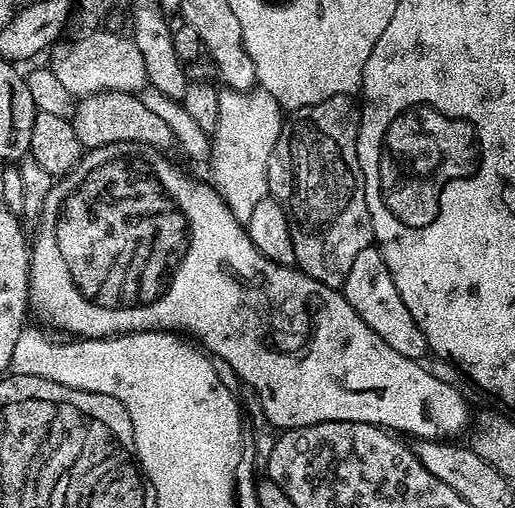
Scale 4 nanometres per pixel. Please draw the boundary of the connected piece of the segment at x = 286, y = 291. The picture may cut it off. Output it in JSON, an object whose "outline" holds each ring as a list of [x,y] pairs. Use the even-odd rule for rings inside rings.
{"outline":[[[117,142],[116,144],[110,144],[109,146],[101,146],[100,148],[92,148],[84,151],[81,159],[75,164],[75,169],[72,172],[66,172],[63,176],[58,177],[52,183],[49,194],[45,198],[45,206],[43,212],[37,217],[37,224],[39,229],[35,232],[35,240],[30,241],[29,251],[31,253],[31,271],[29,273],[29,304],[35,312],[44,320],[47,324],[52,324],[55,328],[60,328],[61,331],[67,332],[63,334],[70,334],[75,338],[90,338],[92,336],[121,336],[125,332],[154,332],[156,330],[162,330],[164,332],[173,332],[176,334],[188,334],[192,332],[196,336],[194,339],[198,341],[200,345],[212,357],[217,359],[224,359],[229,362],[230,366],[239,376],[240,381],[244,385],[247,384],[255,391],[255,396],[259,399],[259,408],[263,411],[263,416],[269,423],[275,427],[275,430],[286,430],[289,428],[300,428],[301,426],[313,426],[314,424],[320,424],[326,420],[344,420],[345,422],[361,422],[362,424],[376,424],[378,428],[385,428],[395,434],[402,434],[407,438],[414,438],[415,440],[446,440],[448,442],[454,441],[459,438],[459,435],[463,431],[466,433],[469,428],[469,421],[472,419],[473,412],[467,409],[467,400],[450,384],[447,380],[442,380],[439,376],[434,376],[431,372],[426,372],[422,367],[424,366],[418,360],[410,360],[405,358],[405,354],[397,354],[397,350],[393,350],[393,346],[387,345],[384,340],[377,338],[377,334],[373,334],[373,330],[369,330],[369,326],[365,326],[365,322],[357,314],[357,310],[353,310],[353,306],[349,306],[349,302],[343,297],[342,291],[337,288],[330,288],[325,286],[321,282],[317,282],[313,278],[309,278],[309,274],[300,272],[298,267],[288,266],[285,264],[278,264],[273,262],[269,258],[265,258],[265,254],[261,254],[261,250],[257,250],[257,246],[253,246],[253,242],[249,238],[246,227],[240,224],[237,218],[233,218],[233,214],[229,210],[229,206],[225,206],[225,202],[221,198],[221,194],[217,194],[217,190],[212,188],[210,183],[204,182],[203,184],[199,180],[194,180],[187,172],[182,172],[173,161],[167,157],[158,148],[150,148],[148,144],[138,144],[137,142]]]}

